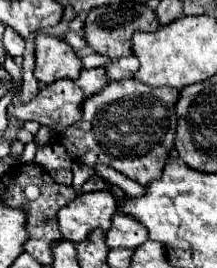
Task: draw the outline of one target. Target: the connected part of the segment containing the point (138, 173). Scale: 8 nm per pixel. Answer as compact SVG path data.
M136 79L110 81L100 95L84 101L84 117L68 127L64 135L58 135L58 141L66 145L68 153L76 163L84 165L108 165L122 175L148 185L162 177L162 169L174 149L176 135L176 101L180 91L174 87L152 89Z

